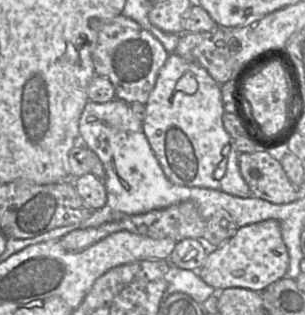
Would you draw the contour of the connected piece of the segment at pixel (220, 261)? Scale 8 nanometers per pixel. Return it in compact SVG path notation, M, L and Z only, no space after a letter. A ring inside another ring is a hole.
M277 220L239 227L234 236L218 247L208 249L203 266L197 271L200 278L217 291L227 288L245 288L261 293L286 277L289 254Z

